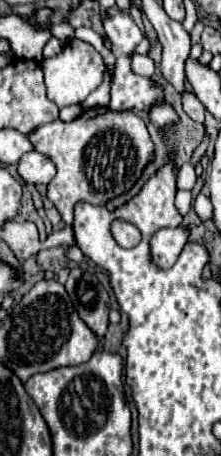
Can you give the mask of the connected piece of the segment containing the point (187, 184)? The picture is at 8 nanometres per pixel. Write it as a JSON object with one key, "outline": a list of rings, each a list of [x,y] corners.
{"outline":[[[189,162],[183,164],[177,172],[177,186],[183,188],[183,190],[191,190],[195,186],[195,180],[197,180],[197,176],[195,176],[193,166]]]}

